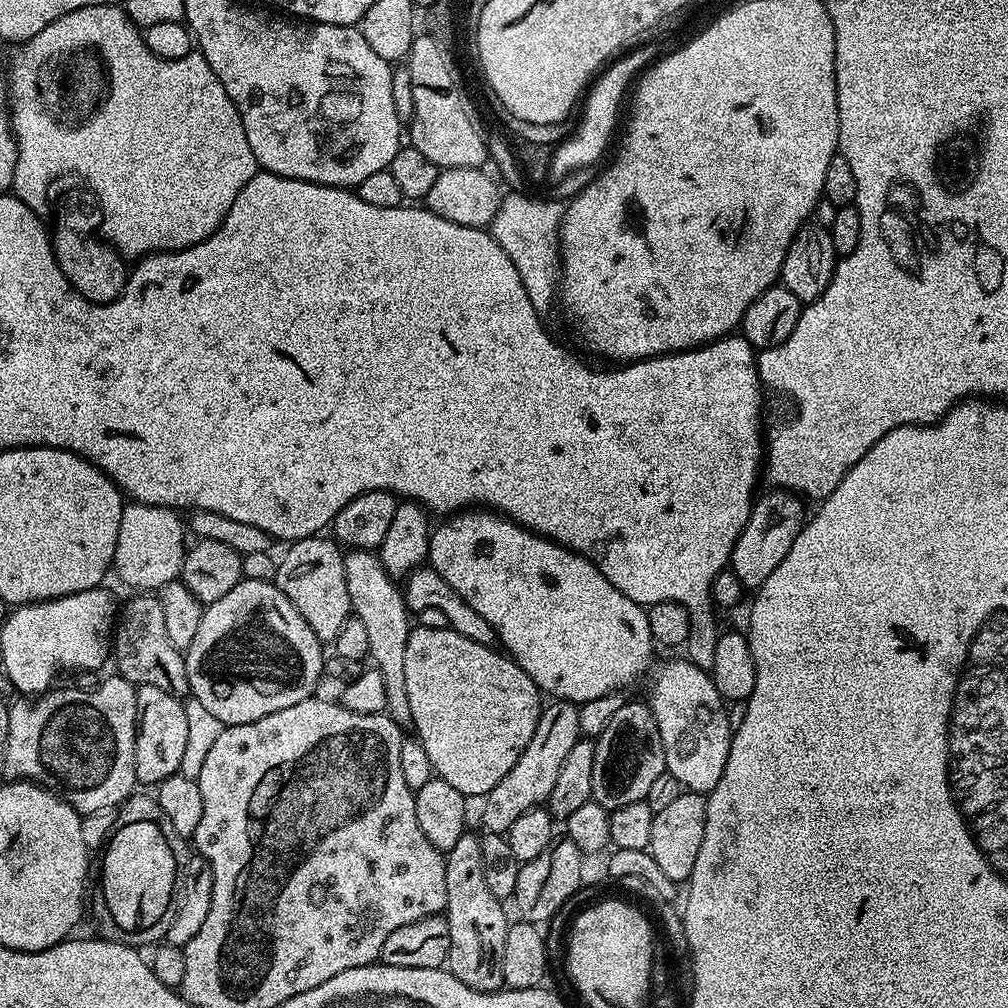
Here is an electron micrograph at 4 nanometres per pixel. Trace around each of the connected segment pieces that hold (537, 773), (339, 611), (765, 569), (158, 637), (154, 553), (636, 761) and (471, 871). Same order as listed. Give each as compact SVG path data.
M553 699L551 703L549 708L547 705L541 711L534 738L530 738L530 746L522 750L522 758L514 762L514 770L510 770L510 774L506 774L506 778L502 778L502 782L483 797L484 813L480 820L489 832L507 833L508 828L514 826L514 821L526 814L526 810L541 807L547 801L562 770L562 762L566 762L566 754L570 754L574 742L582 738L578 726L579 707L570 700Z
M327 535L308 536L305 540L297 540L287 545L288 553L279 557L276 566L275 585L292 605L306 618L310 630L322 642L335 641L338 630L342 630L342 622L353 615L350 606L350 594L346 591L346 570L344 569L344 552L335 539Z
M771 490L764 497L752 505L752 513L742 530L738 534L738 542L734 542L734 550L730 561L730 571L742 582L745 590L755 590L770 578L770 574L786 558L790 546L794 546L794 538L804 529L806 512L804 516L805 501L792 490Z
M136 594L136 597L125 608L123 605L119 609L118 619L114 624L114 660L115 656L116 664L120 667L117 668L119 675L125 676L131 684L158 686L178 697L183 697L188 692L188 671L184 665L185 653L170 642L170 638L166 634L164 611L155 595Z
M125 503L122 522L118 526L118 546L114 550L114 572L117 572L136 590L159 590L177 579L184 566L185 549L183 534L186 524L179 520L170 508L159 508L153 504Z
M625 702L610 718L606 730L595 737L594 750L594 790L592 799L609 810L618 806L630 806L630 802L645 799L650 785L658 774L666 771L666 750L658 722L647 703Z
M466 830L446 854L446 890L448 907L446 919L450 930L450 950L447 971L458 982L479 992L499 992L504 988L502 954L506 950L506 934L510 917L504 913L505 905L490 890L484 873L484 859L480 836Z

